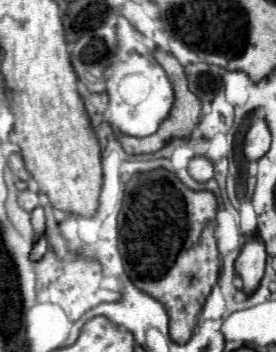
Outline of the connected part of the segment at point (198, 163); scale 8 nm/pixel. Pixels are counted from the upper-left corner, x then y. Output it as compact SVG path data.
M194 157L188 165L188 171L196 181L208 181L214 177L214 163L206 157Z

